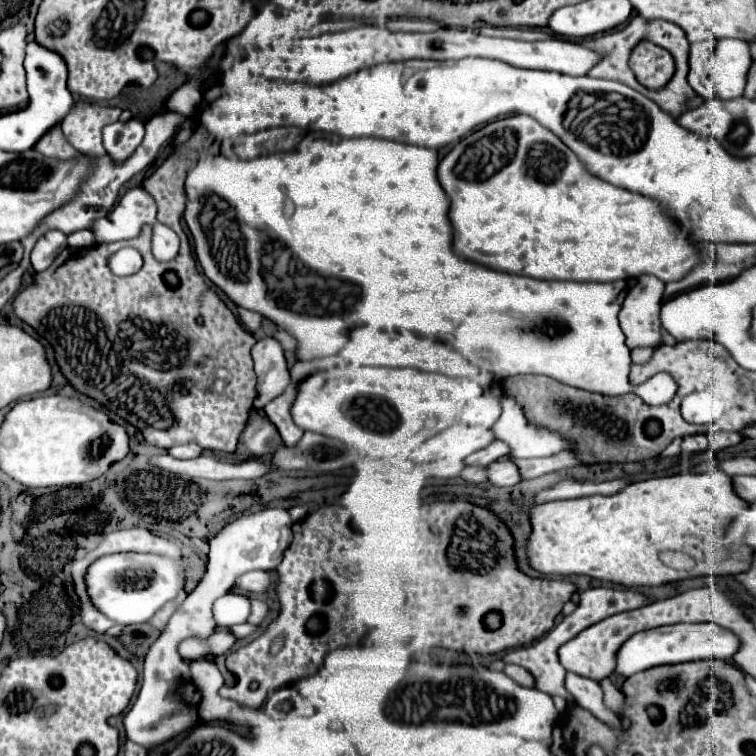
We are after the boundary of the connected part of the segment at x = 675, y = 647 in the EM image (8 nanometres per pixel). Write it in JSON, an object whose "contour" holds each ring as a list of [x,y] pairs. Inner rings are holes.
{"contour":[[[711,622],[703,624],[671,624],[661,628],[643,630],[631,636],[617,654],[617,672],[623,676],[633,676],[635,672],[659,666],[659,664],[679,664],[691,660],[707,660],[707,658],[721,658],[731,660],[735,650],[739,650],[739,638],[721,626]]]}

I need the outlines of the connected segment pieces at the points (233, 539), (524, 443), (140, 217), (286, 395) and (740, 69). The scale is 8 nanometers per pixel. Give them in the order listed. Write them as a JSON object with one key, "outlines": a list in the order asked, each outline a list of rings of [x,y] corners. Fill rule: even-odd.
{"outlines":[[[[263,508],[253,514],[243,514],[237,520],[229,522],[225,528],[221,528],[213,538],[207,540],[209,544],[209,564],[203,580],[199,586],[187,594],[187,598],[181,602],[181,606],[175,610],[175,614],[169,618],[167,626],[159,634],[159,638],[151,644],[145,656],[145,672],[143,672],[143,684],[141,692],[133,704],[133,708],[125,716],[125,732],[127,738],[145,750],[151,750],[155,746],[161,746],[181,732],[193,728],[199,722],[197,706],[187,706],[177,694],[179,682],[191,680],[189,662],[185,662],[181,656],[177,656],[177,646],[181,640],[189,636],[197,636],[207,640],[217,630],[217,622],[213,618],[213,602],[229,592],[235,586],[237,576],[251,572],[251,570],[275,570],[283,560],[283,550],[291,544],[293,538],[291,530],[285,528],[293,526],[287,510],[283,508]]],[[[503,406],[503,414],[495,422],[493,432],[511,446],[513,458],[541,458],[575,448],[575,442],[563,438],[559,432],[531,424],[523,408]]],[[[137,186],[125,192],[125,195],[119,200],[115,210],[107,216],[95,222],[93,234],[97,242],[115,242],[115,240],[129,240],[141,234],[141,228],[145,224],[151,224],[153,229],[153,220],[156,219],[157,209],[154,199],[145,192],[142,186]]],[[[291,382],[281,396],[273,398],[265,406],[265,414],[277,426],[277,430],[279,430],[285,446],[295,446],[295,442],[299,442],[299,438],[303,436],[303,430],[299,430],[299,426],[295,426],[295,422],[291,418],[291,406],[293,406],[295,396],[299,392],[297,384],[299,382]]],[[[721,38],[709,60],[709,80],[715,86],[717,98],[731,100],[743,96],[747,72],[753,62],[749,44],[735,38]]]]}

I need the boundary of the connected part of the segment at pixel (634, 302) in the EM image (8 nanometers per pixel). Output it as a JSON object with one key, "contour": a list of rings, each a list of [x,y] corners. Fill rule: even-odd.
{"contour":[[[639,276],[639,284],[629,290],[619,312],[625,344],[633,348],[657,348],[661,344],[661,298],[665,284],[655,276]]]}

